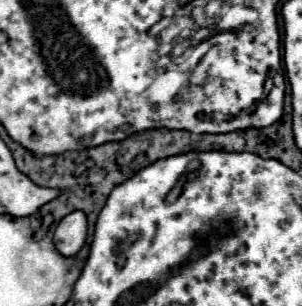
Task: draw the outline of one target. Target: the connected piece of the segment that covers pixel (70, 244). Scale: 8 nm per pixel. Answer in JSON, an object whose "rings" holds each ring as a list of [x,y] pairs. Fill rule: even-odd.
{"rings":[[[76,210],[76,212],[70,212],[66,218],[62,218],[62,222],[58,224],[54,232],[54,244],[60,254],[74,256],[84,246],[86,234],[88,234],[86,214]]]}

